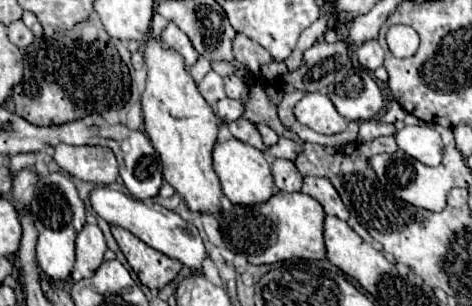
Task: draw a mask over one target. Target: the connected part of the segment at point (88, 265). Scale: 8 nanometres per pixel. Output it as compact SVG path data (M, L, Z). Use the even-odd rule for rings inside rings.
M87 222L83 230L77 234L75 246L77 246L77 260L75 260L75 268L71 276L77 282L81 278L89 278L99 268L99 264L103 262L107 244L105 244L101 228L93 222Z

